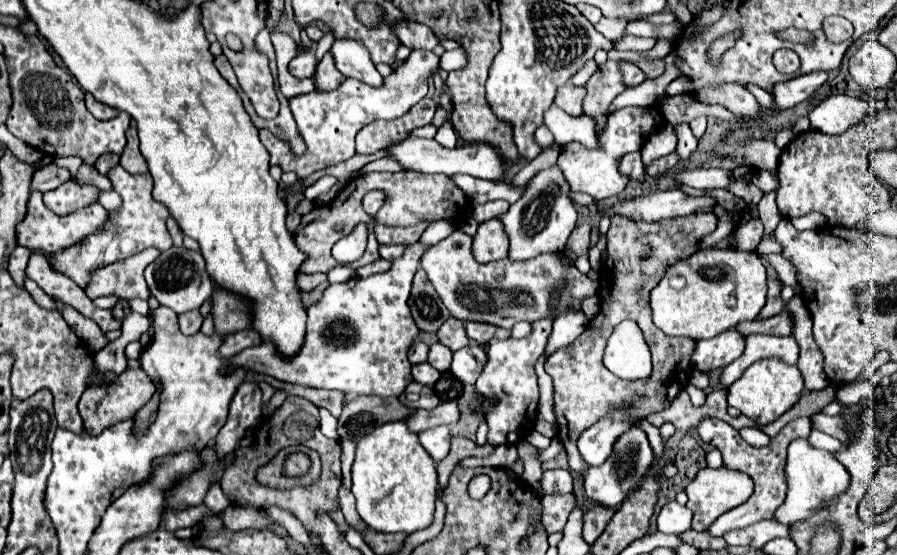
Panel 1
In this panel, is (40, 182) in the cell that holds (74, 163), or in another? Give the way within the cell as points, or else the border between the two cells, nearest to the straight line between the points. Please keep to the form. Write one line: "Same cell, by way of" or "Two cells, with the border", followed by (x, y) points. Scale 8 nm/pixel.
Two cells, with the border (54, 163), (56, 163), (58, 166), (67, 168), (71, 172), (73, 179)

